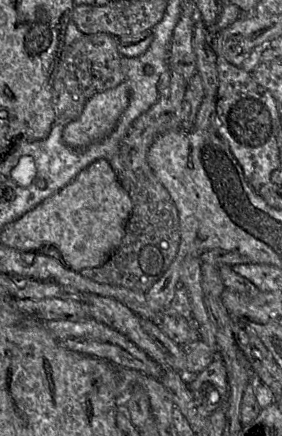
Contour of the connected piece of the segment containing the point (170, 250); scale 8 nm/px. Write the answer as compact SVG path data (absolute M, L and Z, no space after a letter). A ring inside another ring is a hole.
M170 67L168 73L169 85L159 93L157 101L133 121L119 149L107 160L132 201L132 212L126 223L124 237L105 263L79 271L82 276L96 282L144 293L168 270L177 255L181 239L175 203L147 161L148 151L160 135L182 129L187 82Z

